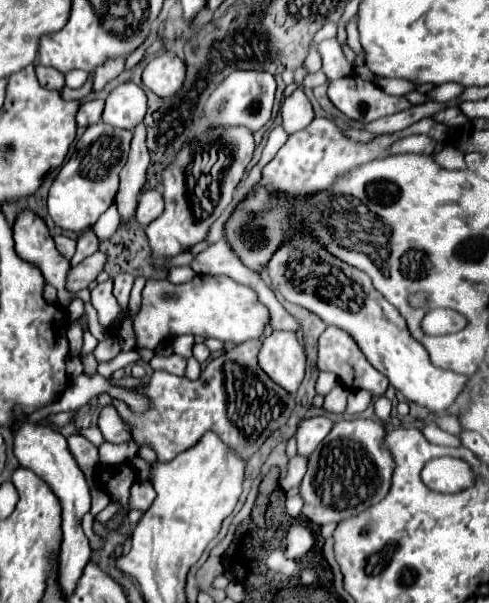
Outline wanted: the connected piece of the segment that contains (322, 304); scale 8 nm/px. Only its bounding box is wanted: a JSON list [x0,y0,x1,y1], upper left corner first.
[268,236,468,412]

